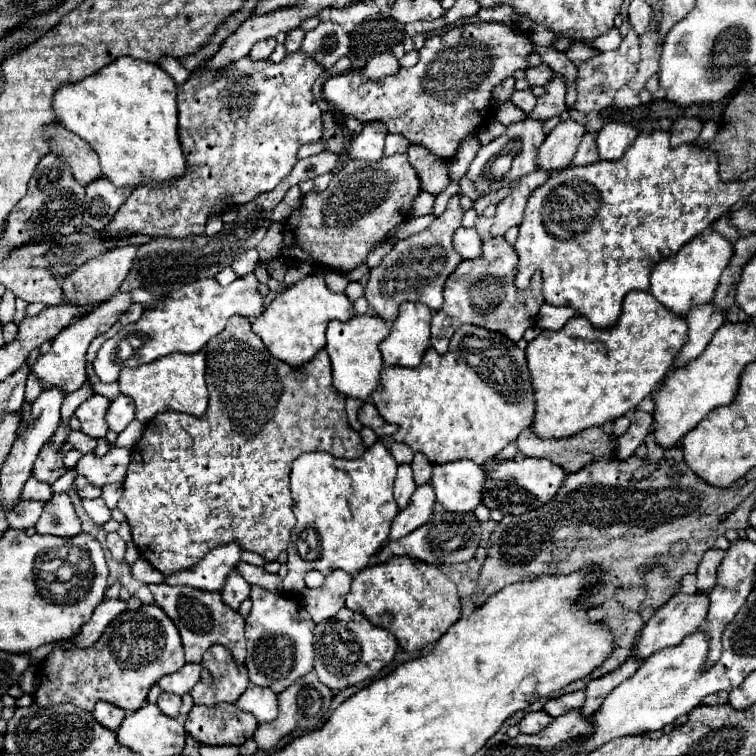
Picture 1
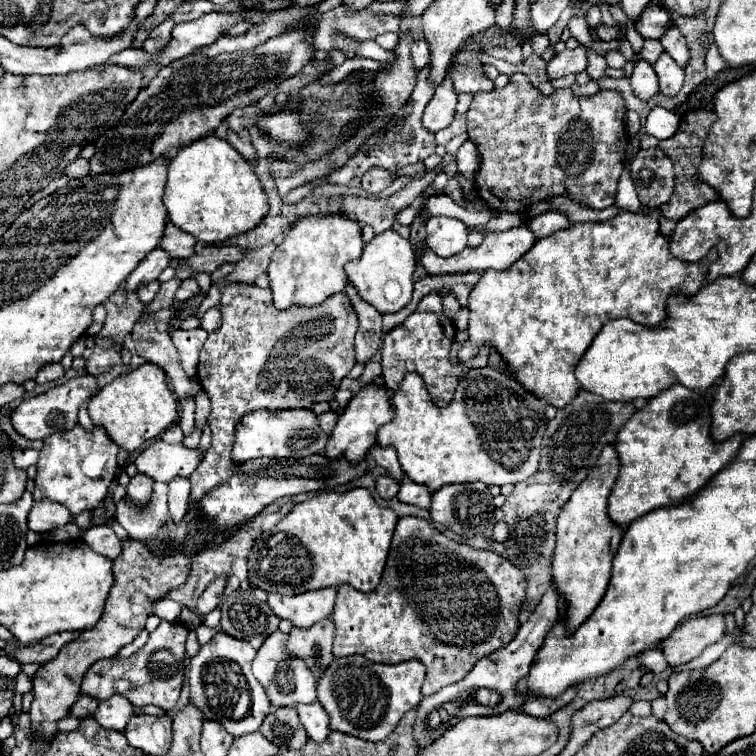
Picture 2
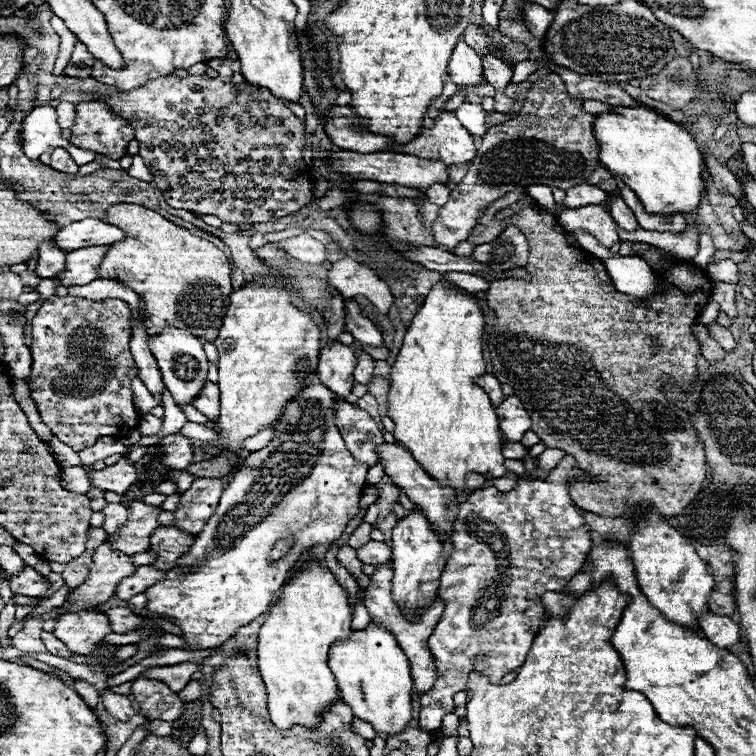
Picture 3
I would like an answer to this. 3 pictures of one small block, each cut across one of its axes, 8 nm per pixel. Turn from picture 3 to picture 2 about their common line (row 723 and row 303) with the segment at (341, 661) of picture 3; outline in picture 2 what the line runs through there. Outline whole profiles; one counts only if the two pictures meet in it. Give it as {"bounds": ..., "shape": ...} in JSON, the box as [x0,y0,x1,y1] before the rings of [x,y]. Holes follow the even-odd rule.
{"bounds":[344,230,416,314],"shape":[[[388,230],[374,236],[372,242],[364,246],[362,256],[356,262],[348,262],[344,270],[350,284],[356,288],[358,296],[364,302],[372,304],[380,314],[392,314],[402,310],[412,298],[414,268],[416,268],[416,254],[412,250],[412,244],[394,230]]]}

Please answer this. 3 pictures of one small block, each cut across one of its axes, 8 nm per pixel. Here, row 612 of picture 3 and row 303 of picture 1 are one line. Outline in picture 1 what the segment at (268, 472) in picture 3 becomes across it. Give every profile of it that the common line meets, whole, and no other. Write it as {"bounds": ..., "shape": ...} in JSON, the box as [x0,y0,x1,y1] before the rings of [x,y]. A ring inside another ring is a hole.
{"bounds":[94,274,264,382],"shape":[[[252,274],[238,278],[228,286],[220,286],[214,278],[204,278],[204,280],[196,280],[192,284],[182,286],[180,290],[172,292],[164,302],[148,306],[136,324],[128,324],[116,336],[112,336],[110,340],[106,340],[102,344],[102,348],[98,350],[98,354],[94,358],[96,376],[102,382],[116,382],[118,374],[124,366],[136,368],[140,364],[154,362],[172,352],[186,352],[186,354],[200,352],[212,336],[220,334],[224,330],[228,318],[232,318],[236,314],[250,318],[250,316],[258,316],[260,310],[264,310],[262,294],[256,290],[256,286],[258,286],[258,280]],[[128,336],[142,338],[142,346],[138,350],[134,350],[130,358],[120,360],[118,358],[120,342],[126,340]]]}

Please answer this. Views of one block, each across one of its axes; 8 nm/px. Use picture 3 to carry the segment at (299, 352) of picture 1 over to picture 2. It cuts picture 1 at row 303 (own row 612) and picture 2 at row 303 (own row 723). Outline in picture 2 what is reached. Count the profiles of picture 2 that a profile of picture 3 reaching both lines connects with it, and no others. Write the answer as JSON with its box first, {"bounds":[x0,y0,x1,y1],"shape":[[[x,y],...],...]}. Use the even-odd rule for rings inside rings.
{"bounds":[268,214,362,310],"shape":[[[340,214],[300,218],[282,238],[268,266],[274,306],[288,310],[292,306],[318,306],[338,294],[348,284],[344,264],[358,260],[362,254],[362,228],[358,222]]]}

